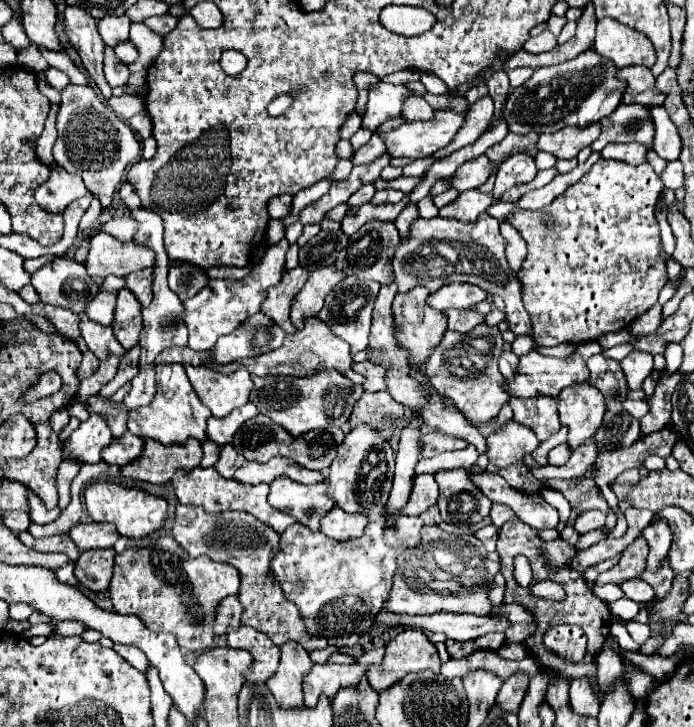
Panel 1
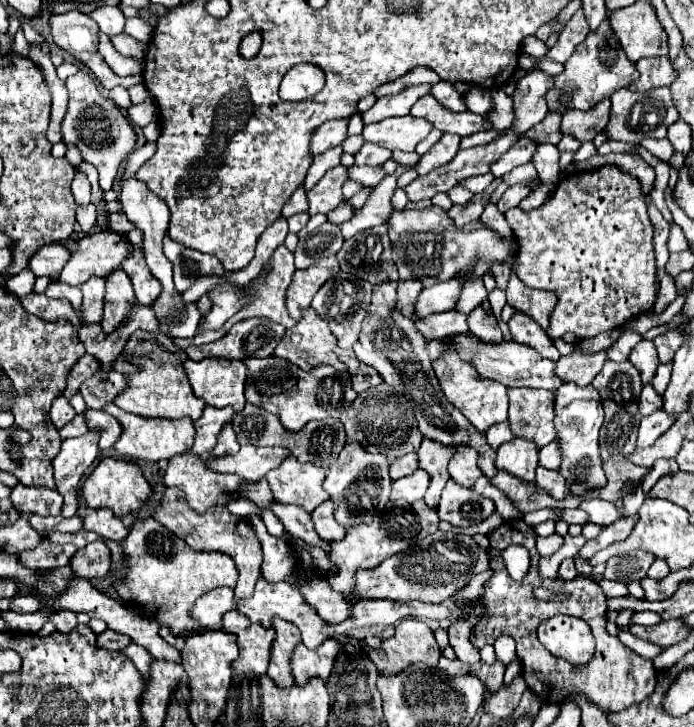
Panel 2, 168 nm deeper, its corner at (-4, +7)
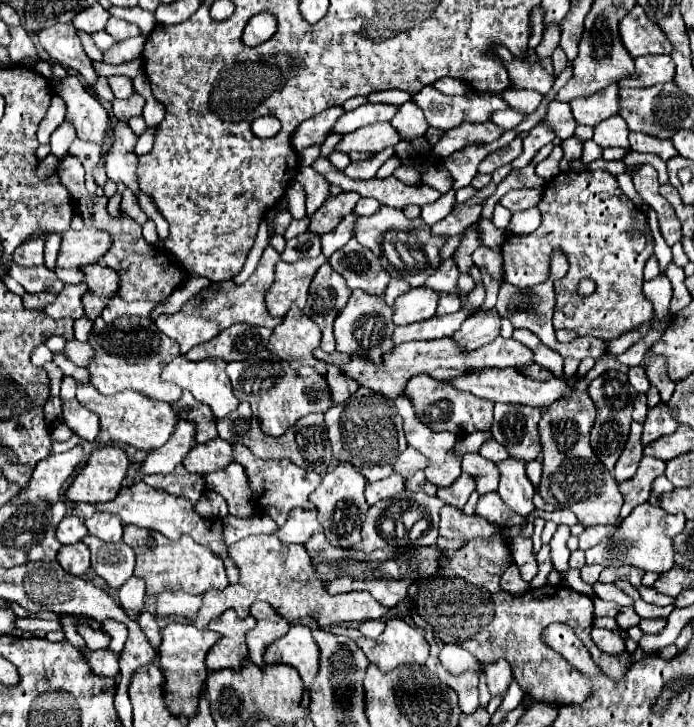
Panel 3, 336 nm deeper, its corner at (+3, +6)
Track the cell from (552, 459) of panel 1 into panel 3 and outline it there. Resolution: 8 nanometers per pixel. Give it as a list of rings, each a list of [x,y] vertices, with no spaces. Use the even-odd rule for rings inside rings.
[[[533,459],[527,463],[527,477],[531,479],[533,485],[539,485],[541,479],[541,471],[543,471],[543,463],[539,459]]]

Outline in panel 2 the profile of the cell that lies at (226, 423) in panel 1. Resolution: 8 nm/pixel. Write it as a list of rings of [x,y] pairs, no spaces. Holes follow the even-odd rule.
[[[206,406],[200,420],[194,420],[194,428],[196,428],[196,440],[192,444],[192,448],[188,450],[194,456],[200,456],[202,452],[210,452],[216,444],[218,432],[220,428],[230,422],[234,416],[232,408],[212,408]]]

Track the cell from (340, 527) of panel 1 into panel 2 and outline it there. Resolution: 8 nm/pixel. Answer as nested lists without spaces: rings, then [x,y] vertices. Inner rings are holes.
[[[326,500],[324,504],[320,504],[310,516],[312,516],[312,522],[314,522],[314,530],[316,534],[322,538],[322,540],[340,540],[344,538],[346,530],[344,526],[340,526],[334,516],[332,516],[332,510],[334,510],[334,504],[330,500]]]

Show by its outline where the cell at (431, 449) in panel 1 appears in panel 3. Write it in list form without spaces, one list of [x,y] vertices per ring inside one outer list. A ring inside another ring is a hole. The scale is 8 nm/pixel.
[[[407,447],[395,461],[395,473],[407,479],[407,491],[425,491],[427,495],[437,493],[437,485],[425,477],[429,459],[425,459],[417,449]]]

